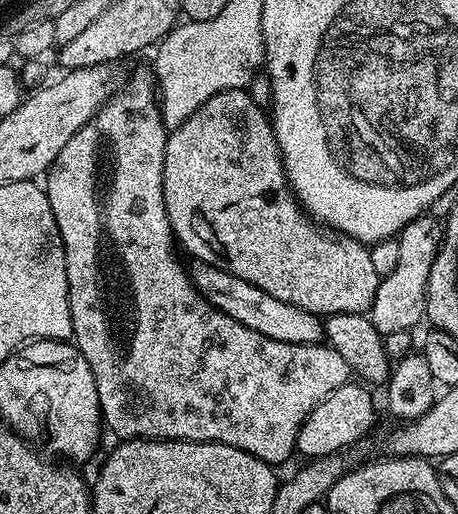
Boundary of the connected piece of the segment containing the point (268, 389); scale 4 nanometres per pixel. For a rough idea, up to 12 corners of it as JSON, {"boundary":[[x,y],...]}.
{"boundary":[[141,71],[43,179],[72,342],[126,439],[294,458],[350,382],[173,252]]}

